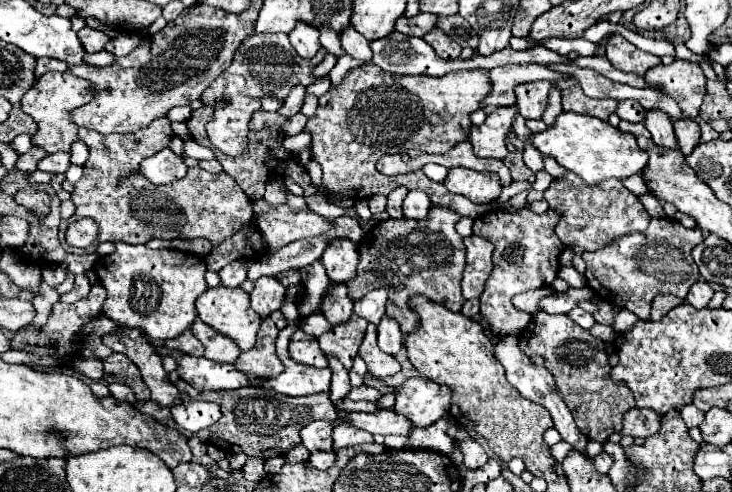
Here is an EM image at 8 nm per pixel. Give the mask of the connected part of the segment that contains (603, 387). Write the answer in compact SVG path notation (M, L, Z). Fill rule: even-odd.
M540 311L530 321L528 333L524 331L518 339L518 345L532 363L542 365L552 373L558 395L574 415L578 429L590 441L604 443L608 435L622 429L622 417L634 407L634 395L628 391L628 385L612 381L612 365L608 361L606 343L600 337L578 327L568 319L568 315L550 315Z

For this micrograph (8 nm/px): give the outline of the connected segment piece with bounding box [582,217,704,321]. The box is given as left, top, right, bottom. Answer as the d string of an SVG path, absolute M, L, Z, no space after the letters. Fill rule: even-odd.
M672 217L652 219L650 227L644 233L632 233L616 239L600 251L584 253L582 257L586 261L586 281L600 301L628 309L642 321L648 321L652 299L656 295L672 293L680 299L686 299L692 283L700 279L690 251L702 243L702 239L704 235L698 227L686 229Z

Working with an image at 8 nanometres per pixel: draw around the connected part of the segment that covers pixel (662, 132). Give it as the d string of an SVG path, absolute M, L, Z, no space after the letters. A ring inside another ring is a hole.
M660 109L648 111L644 125L652 133L652 139L656 145L678 151L678 141L676 141L674 129L672 129L672 119L664 111L660 111Z

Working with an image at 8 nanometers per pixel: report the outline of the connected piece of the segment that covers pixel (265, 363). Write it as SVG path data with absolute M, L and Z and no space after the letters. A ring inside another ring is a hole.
M268 317L262 319L256 345L238 357L236 367L240 371L246 371L248 375L266 375L266 379L280 375L282 363L276 357L276 347L274 347L276 337L278 337L278 327L272 323L272 319Z

